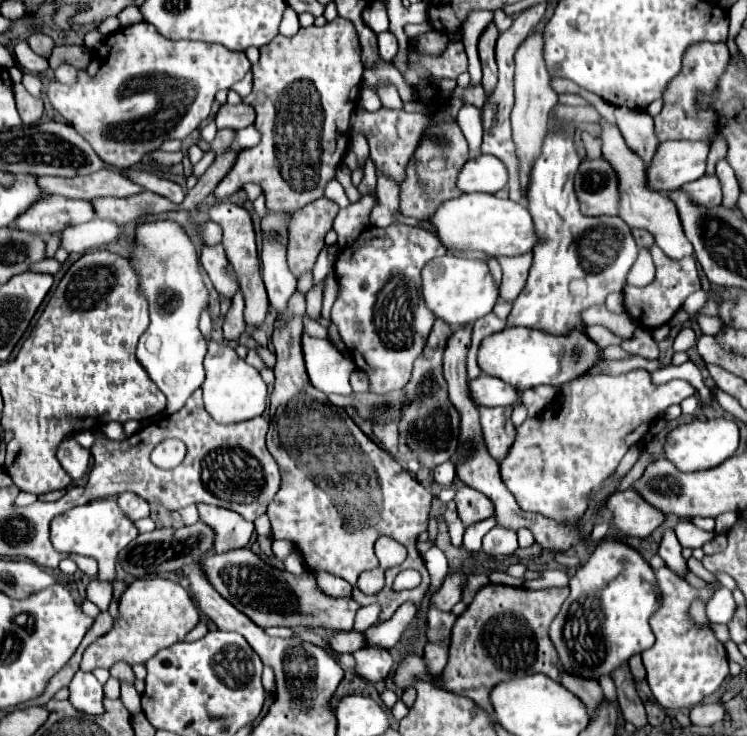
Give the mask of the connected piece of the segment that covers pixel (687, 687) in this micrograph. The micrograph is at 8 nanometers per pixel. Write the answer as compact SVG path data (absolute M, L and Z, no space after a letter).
M667 567L657 571L657 581L661 589L661 607L651 617L651 629L655 635L655 645L641 653L643 665L647 669L649 687L665 709L683 709L697 705L701 699L713 695L729 675L727 651L723 643L713 635L709 625L697 625L687 615L691 603L701 597L709 601L713 591L697 591L685 579L677 577Z

